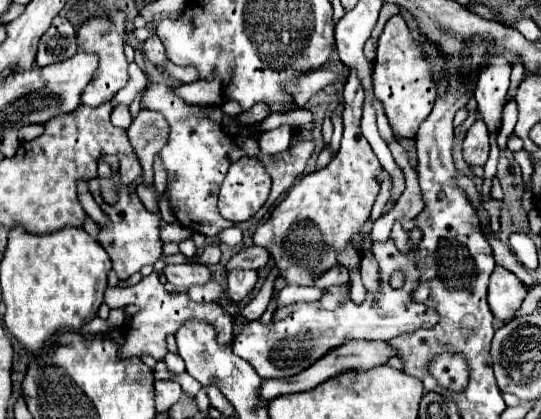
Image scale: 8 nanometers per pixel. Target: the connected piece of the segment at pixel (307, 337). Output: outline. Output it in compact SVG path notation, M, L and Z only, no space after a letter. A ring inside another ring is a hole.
M410 230L410 242L412 242L412 254L404 256L398 252L392 240L386 244L374 244L374 256L380 264L380 292L376 300L368 294L364 304L354 304L348 296L348 292L342 290L342 286L328 288L326 296L318 302L294 302L290 306L278 308L274 312L274 320L270 326L260 324L258 320L248 322L248 326L234 338L232 350L236 356L246 358L252 368L258 372L260 378L286 378L292 374L298 374L304 370L304 366L310 366L320 354L326 354L328 348L336 348L352 338L362 340L388 340L404 332L412 332L418 328L434 328L438 322L436 312L428 310L424 304L416 304L410 300L412 290L416 286L416 266L412 262L416 242L420 242L420 230ZM392 272L404 274L404 284L400 288L390 286Z

